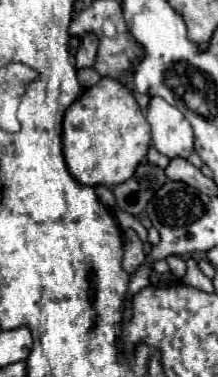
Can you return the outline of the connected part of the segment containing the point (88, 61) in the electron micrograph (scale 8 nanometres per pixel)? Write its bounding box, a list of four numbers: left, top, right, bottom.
[75,32,99,68]

